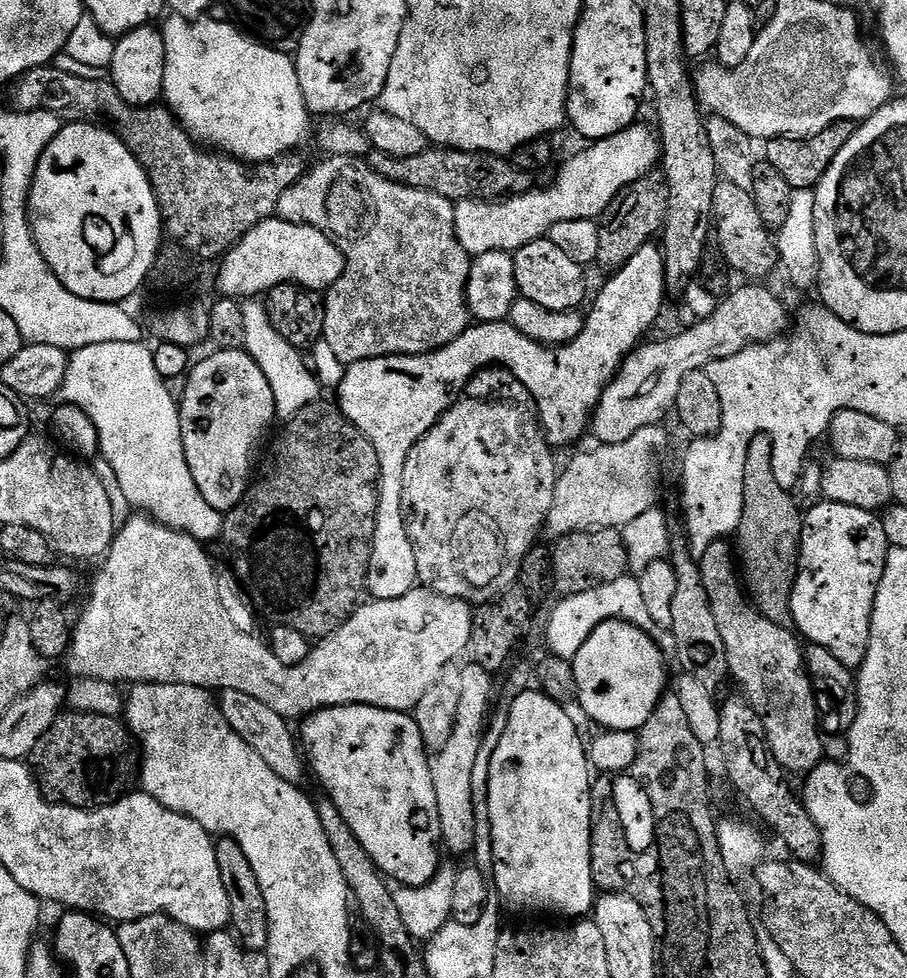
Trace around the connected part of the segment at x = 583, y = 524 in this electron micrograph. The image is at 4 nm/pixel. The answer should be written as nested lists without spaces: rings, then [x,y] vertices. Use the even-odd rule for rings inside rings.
[[[655,424],[654,426],[646,426],[642,430],[638,430],[638,434],[634,434],[634,438],[630,438],[626,442],[618,442],[617,444],[600,444],[596,446],[593,452],[584,452],[581,456],[576,456],[568,464],[568,469],[561,471],[558,476],[558,483],[556,486],[556,493],[554,494],[554,506],[548,515],[548,522],[546,525],[547,535],[552,535],[552,538],[559,538],[562,536],[569,536],[575,532],[593,532],[599,528],[619,528],[623,529],[625,524],[634,522],[634,518],[638,518],[642,514],[646,514],[646,510],[657,507],[658,500],[656,500],[656,487],[660,484],[660,455],[668,448],[668,432],[664,426]]]

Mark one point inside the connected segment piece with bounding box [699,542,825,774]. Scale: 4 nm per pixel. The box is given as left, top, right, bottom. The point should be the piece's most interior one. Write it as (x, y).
(768, 662)

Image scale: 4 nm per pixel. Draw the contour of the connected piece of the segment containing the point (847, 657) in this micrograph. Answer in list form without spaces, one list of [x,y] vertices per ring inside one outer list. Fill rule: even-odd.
[[[833,500],[816,503],[820,504],[814,505],[809,512],[807,509],[804,516],[800,539],[800,573],[796,576],[796,585],[792,591],[792,621],[795,631],[805,641],[808,639],[809,645],[817,644],[830,650],[830,654],[834,654],[842,666],[856,670],[866,658],[876,591],[882,582],[884,567],[888,565],[890,545],[883,519],[877,513]]]

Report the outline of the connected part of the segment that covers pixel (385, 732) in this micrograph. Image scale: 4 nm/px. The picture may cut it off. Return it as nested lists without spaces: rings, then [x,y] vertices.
[[[339,704],[333,708],[321,708],[307,717],[303,724],[302,744],[311,771],[313,768],[320,775],[332,794],[331,803],[354,830],[358,842],[362,842],[376,867],[385,877],[405,888],[429,884],[442,868],[440,848],[442,852],[444,831],[432,777],[430,749],[424,744],[415,715],[369,704]]]

